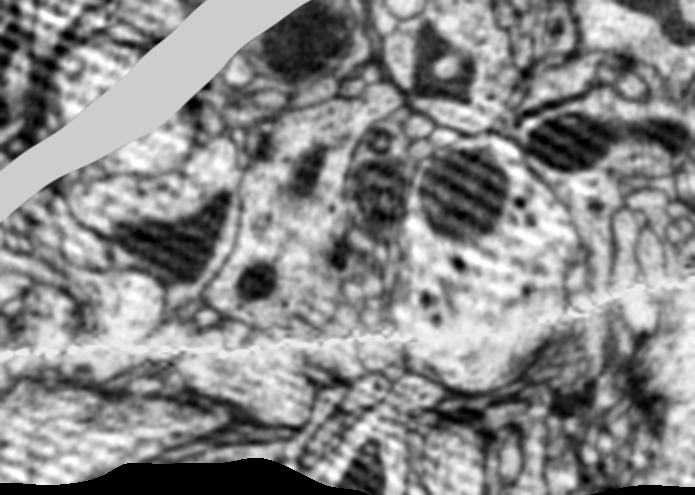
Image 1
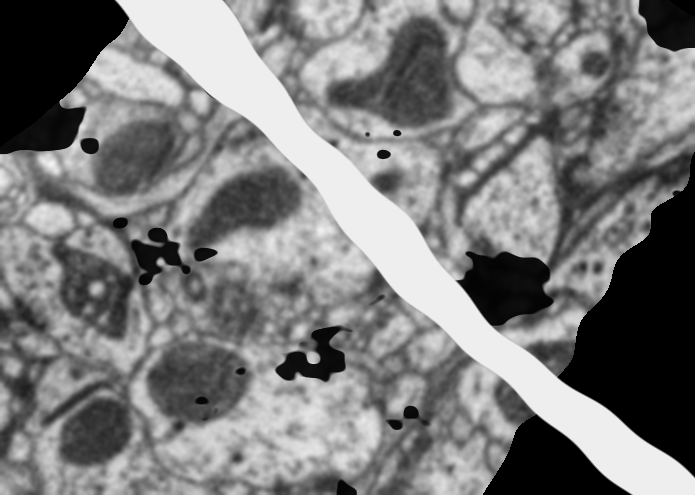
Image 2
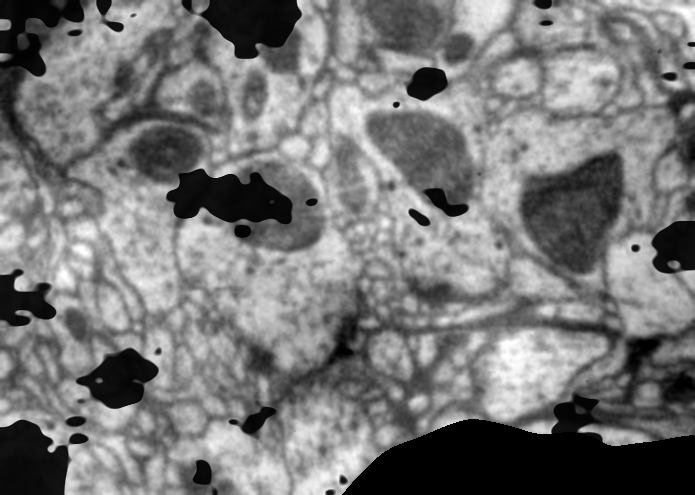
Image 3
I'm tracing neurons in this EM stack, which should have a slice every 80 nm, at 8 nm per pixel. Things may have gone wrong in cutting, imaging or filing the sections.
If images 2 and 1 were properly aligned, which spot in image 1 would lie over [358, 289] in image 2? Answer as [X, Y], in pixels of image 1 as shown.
[321, 314]

